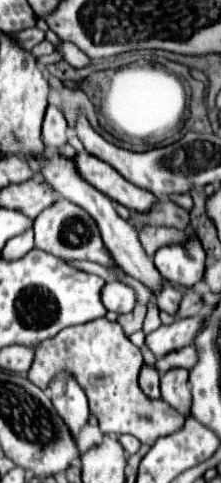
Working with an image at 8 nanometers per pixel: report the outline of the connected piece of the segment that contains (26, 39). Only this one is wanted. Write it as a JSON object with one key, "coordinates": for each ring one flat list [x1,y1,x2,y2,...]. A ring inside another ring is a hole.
{"coordinates":[[33,26,33,28,27,28,27,30,17,32,17,40,19,40,19,44,21,44,25,50,31,50,35,44,39,44,41,40,45,40,45,32,39,30,37,26]]}

